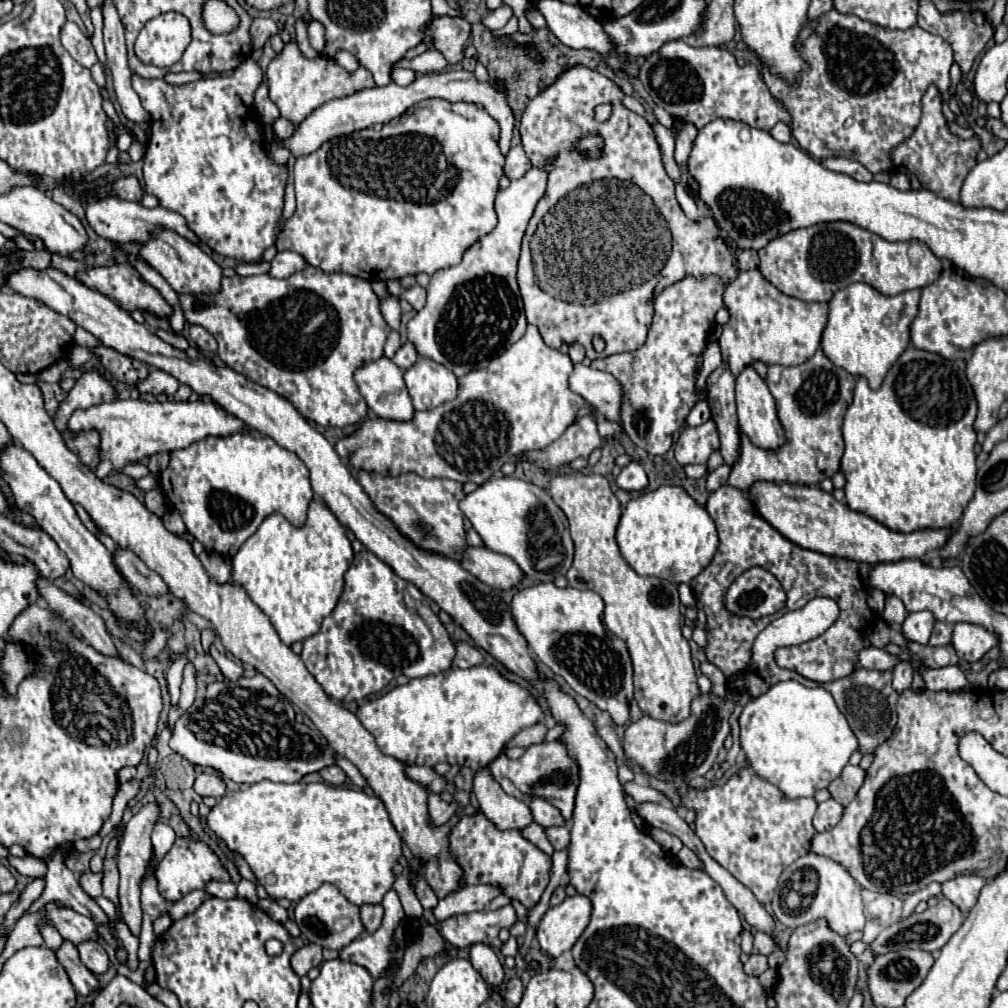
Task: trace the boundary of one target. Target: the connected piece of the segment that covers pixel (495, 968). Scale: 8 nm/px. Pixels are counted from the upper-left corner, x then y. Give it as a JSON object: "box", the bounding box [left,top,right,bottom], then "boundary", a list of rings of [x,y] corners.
{"box":[470,943,504,989],"boundary":[[[486,943],[470,945],[470,963],[472,967],[496,989],[504,981],[504,969],[498,955]]]}

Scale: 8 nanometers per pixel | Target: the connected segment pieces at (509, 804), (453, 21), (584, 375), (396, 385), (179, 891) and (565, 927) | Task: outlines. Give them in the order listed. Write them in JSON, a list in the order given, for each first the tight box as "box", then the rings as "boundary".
[{"box":[474,769,532,829],"boundary":[[[486,769],[476,773],[474,793],[480,803],[480,813],[498,829],[524,829],[532,823],[530,807],[526,807],[524,801],[506,795],[502,787],[490,779]]]},{"box":[426,17,472,63],"boundary":[[[432,17],[430,27],[426,27],[426,41],[432,39],[432,49],[438,49],[448,59],[448,63],[458,63],[464,57],[462,49],[464,49],[464,43],[468,41],[470,33],[472,33],[472,25],[464,19],[458,19],[458,17]]]},{"box":[568,363,622,421],"boundary":[[[578,363],[574,365],[568,383],[574,393],[584,397],[586,403],[602,411],[610,421],[618,421],[622,389],[618,387],[618,381],[610,373],[596,371],[592,367]]]},{"box":[354,357,414,421],"boundary":[[[382,357],[374,363],[360,367],[354,373],[354,381],[364,395],[368,407],[386,421],[412,421],[414,405],[406,391],[402,371]]]},{"box":[156,839,230,901],"boundary":[[[176,839],[172,849],[166,853],[166,857],[160,861],[156,869],[156,879],[158,879],[158,891],[164,899],[174,901],[182,899],[186,893],[194,889],[204,889],[206,881],[218,879],[218,881],[230,881],[228,871],[220,865],[218,857],[200,841],[188,841],[188,839]]]},{"box":[536,895,590,959],"boundary":[[[584,895],[566,897],[560,905],[550,907],[536,929],[540,951],[552,959],[570,951],[590,921],[590,899]]]}]

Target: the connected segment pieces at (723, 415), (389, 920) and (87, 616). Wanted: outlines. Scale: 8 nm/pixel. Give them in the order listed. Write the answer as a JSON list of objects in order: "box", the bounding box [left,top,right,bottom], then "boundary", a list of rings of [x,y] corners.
[{"box":[706,361,740,465],"boundary":[[[724,361],[706,381],[708,387],[708,405],[712,411],[712,419],[720,437],[720,453],[724,463],[732,465],[738,457],[738,439],[740,427],[736,419],[736,403],[734,403],[734,375]]]},{"box":[340,889,406,979],"boundary":[[[390,889],[384,895],[382,907],[384,907],[384,921],[382,921],[382,925],[374,933],[368,933],[366,937],[362,935],[362,939],[356,939],[354,943],[350,943],[350,947],[344,947],[340,951],[340,959],[346,959],[346,961],[352,961],[352,963],[358,963],[358,965],[366,967],[374,979],[380,979],[380,977],[386,977],[386,975],[394,973],[402,965],[402,959],[404,959],[404,947],[394,937],[394,933],[396,933],[402,917],[406,917],[396,891]]]},{"box":[38,577,120,657],"boundary":[[[44,577],[38,579],[38,591],[40,591],[40,597],[46,599],[50,609],[58,611],[70,625],[74,625],[76,631],[80,631],[82,637],[98,653],[102,653],[106,657],[120,657],[120,653],[118,653],[118,649],[116,649],[108,629],[106,629],[104,619],[100,615],[96,615],[86,603],[72,599],[68,593],[54,587]]]}]

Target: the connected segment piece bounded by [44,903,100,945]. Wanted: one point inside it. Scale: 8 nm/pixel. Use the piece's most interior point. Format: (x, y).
(75, 928)

